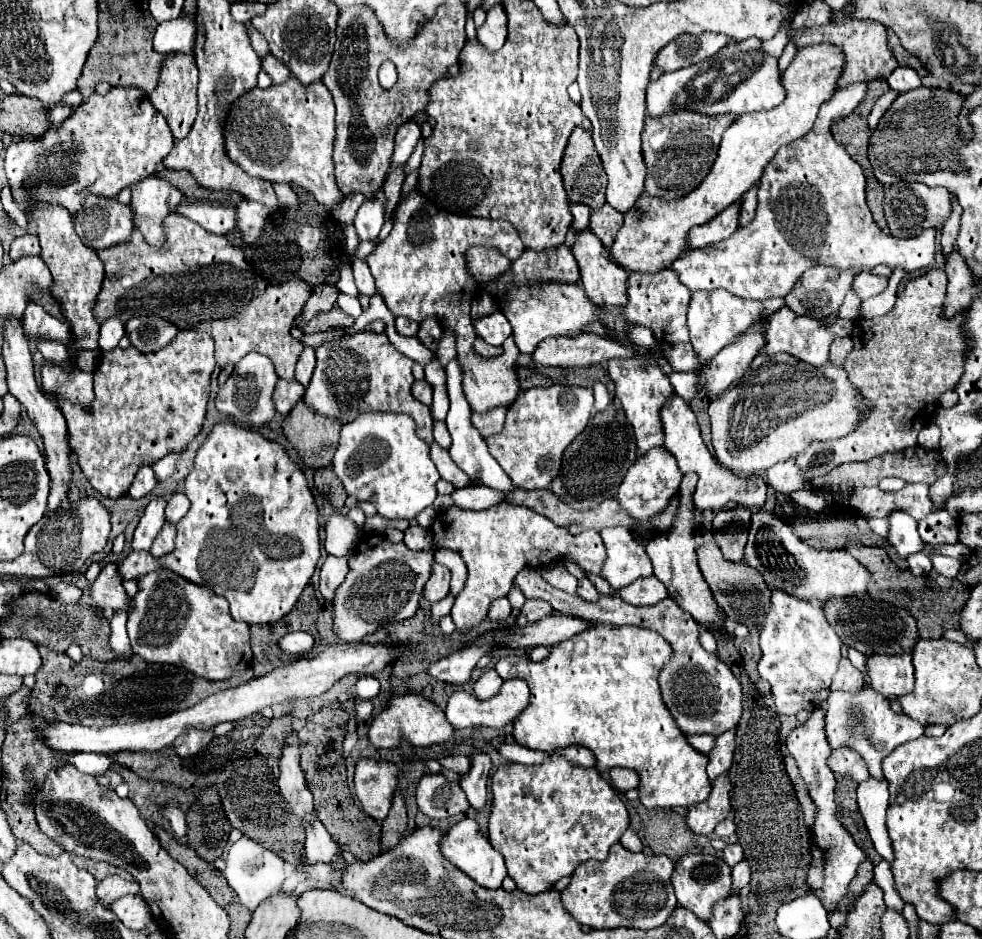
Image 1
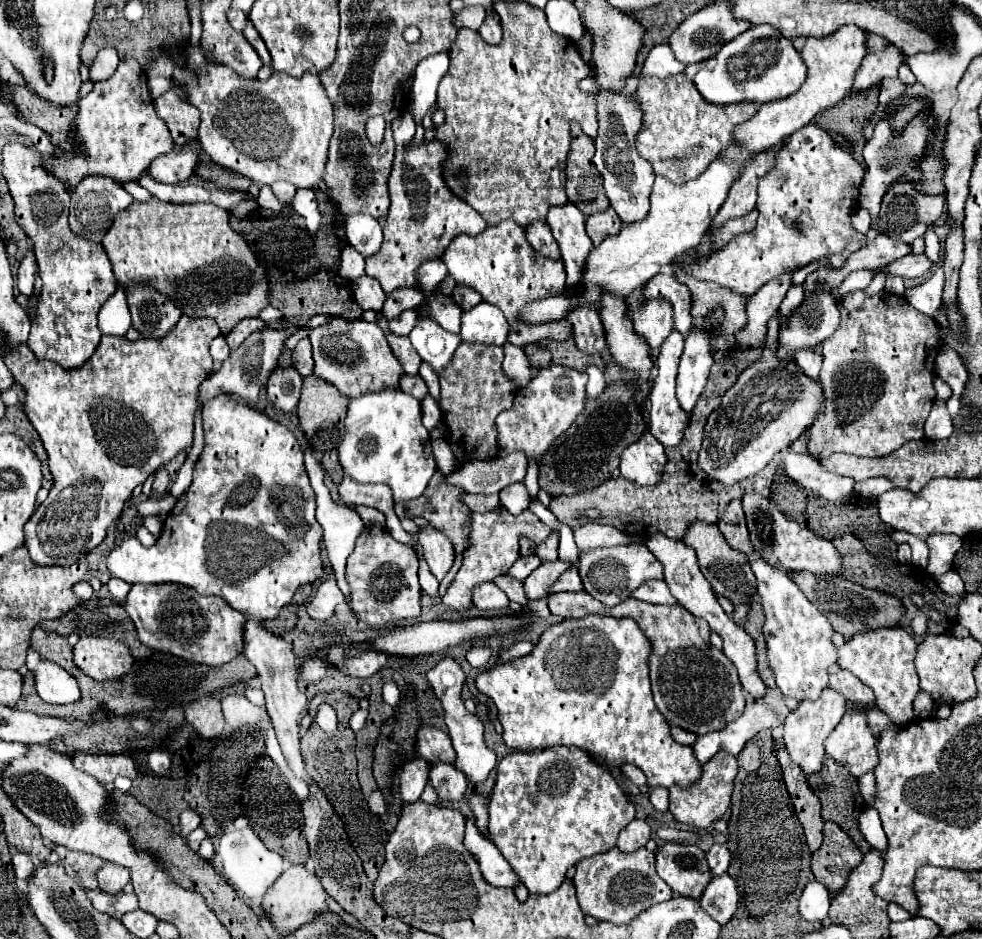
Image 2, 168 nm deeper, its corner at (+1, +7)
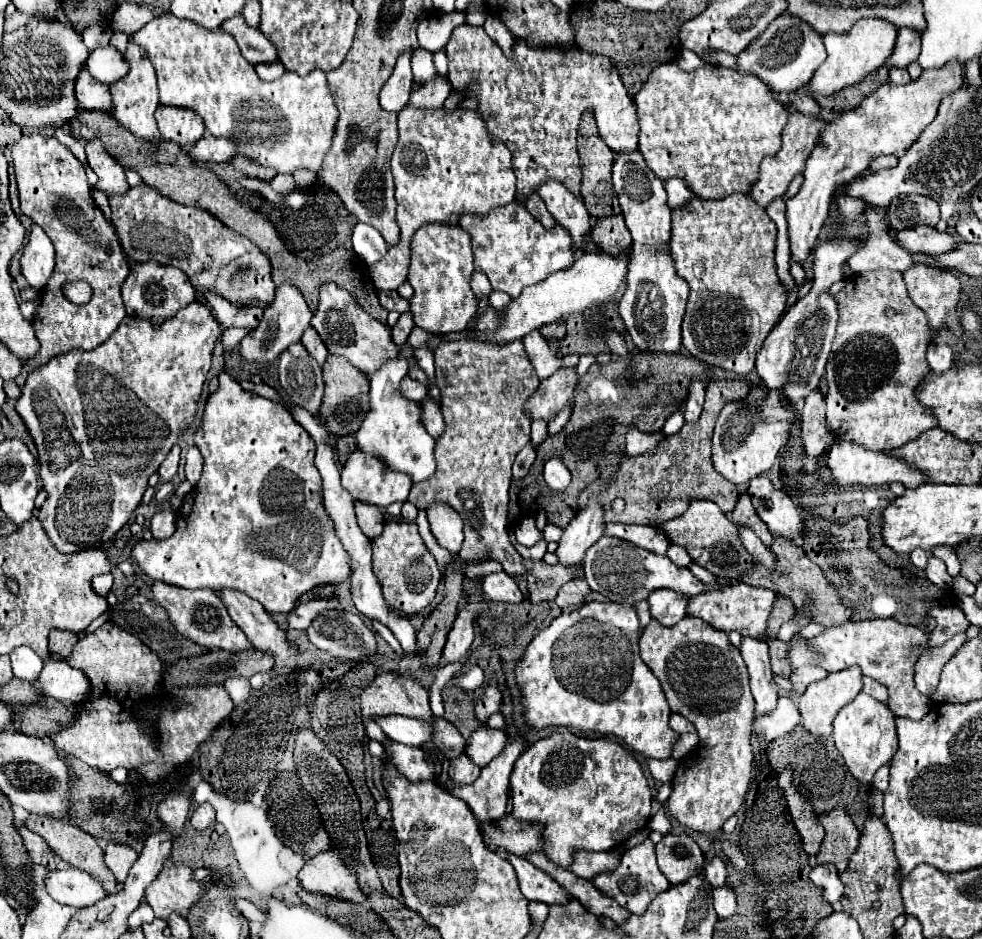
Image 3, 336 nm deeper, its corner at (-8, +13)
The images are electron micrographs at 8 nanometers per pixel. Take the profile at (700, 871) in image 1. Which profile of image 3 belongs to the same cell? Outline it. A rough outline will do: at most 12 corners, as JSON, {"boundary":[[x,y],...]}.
{"boundary":[[665,835],[657,865],[671,885],[703,873],[687,835]]}

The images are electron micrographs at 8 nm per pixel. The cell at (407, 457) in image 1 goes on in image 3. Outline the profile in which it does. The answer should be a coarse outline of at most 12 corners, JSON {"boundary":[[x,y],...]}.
{"boundary":[[407,357],[369,375],[371,409],[357,449],[409,473],[435,473],[421,405],[403,399]]}

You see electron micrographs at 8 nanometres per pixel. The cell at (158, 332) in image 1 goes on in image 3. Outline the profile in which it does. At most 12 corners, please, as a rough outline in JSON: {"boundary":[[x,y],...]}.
{"boundary":[[135,263],[121,285],[127,315],[171,319],[195,301],[181,269]]}

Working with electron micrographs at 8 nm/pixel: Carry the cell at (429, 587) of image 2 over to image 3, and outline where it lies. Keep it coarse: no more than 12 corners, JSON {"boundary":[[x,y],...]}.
{"boundary":[[353,451],[341,485],[353,499],[386,508],[407,501],[413,481]]}

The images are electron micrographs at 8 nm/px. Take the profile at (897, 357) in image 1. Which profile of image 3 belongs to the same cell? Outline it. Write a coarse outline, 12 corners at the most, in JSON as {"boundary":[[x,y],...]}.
{"boundary":[[899,271],[847,275],[825,373],[839,439],[937,427],[933,331]]}

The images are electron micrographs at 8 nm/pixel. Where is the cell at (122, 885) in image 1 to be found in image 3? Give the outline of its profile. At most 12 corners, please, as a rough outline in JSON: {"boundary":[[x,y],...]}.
{"boundary":[[111,841],[105,863],[121,883],[135,861],[137,851]]}

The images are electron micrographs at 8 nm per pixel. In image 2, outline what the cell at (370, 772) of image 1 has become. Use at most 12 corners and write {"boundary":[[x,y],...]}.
{"boundary":[[378,789],[370,793],[368,807],[376,815],[386,813],[386,801]]}

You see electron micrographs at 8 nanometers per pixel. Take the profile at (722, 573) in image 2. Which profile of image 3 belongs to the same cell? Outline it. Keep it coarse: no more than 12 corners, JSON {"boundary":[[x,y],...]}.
{"boundary":[[711,501],[659,525],[671,543],[735,583],[753,567],[735,525]]}

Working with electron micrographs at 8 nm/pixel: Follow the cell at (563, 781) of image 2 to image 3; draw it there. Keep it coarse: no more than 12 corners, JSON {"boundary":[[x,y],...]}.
{"boundary":[[563,731],[511,773],[545,855],[609,851],[645,829],[651,789],[617,741]]}

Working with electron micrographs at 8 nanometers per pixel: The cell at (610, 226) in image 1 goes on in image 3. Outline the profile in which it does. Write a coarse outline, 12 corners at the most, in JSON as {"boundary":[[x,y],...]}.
{"boundary":[[621,215],[599,219],[591,237],[605,253],[631,249]]}

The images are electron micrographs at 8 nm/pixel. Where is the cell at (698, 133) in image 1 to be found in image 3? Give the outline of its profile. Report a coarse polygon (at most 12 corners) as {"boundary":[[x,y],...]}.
{"boundary":[[677,63],[635,95],[649,169],[747,195],[787,107],[747,73]]}

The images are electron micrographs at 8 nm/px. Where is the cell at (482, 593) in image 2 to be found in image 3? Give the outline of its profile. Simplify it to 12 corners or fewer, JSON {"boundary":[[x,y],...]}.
{"boundary":[[505,571],[483,579],[491,601],[521,603],[523,593]]}

